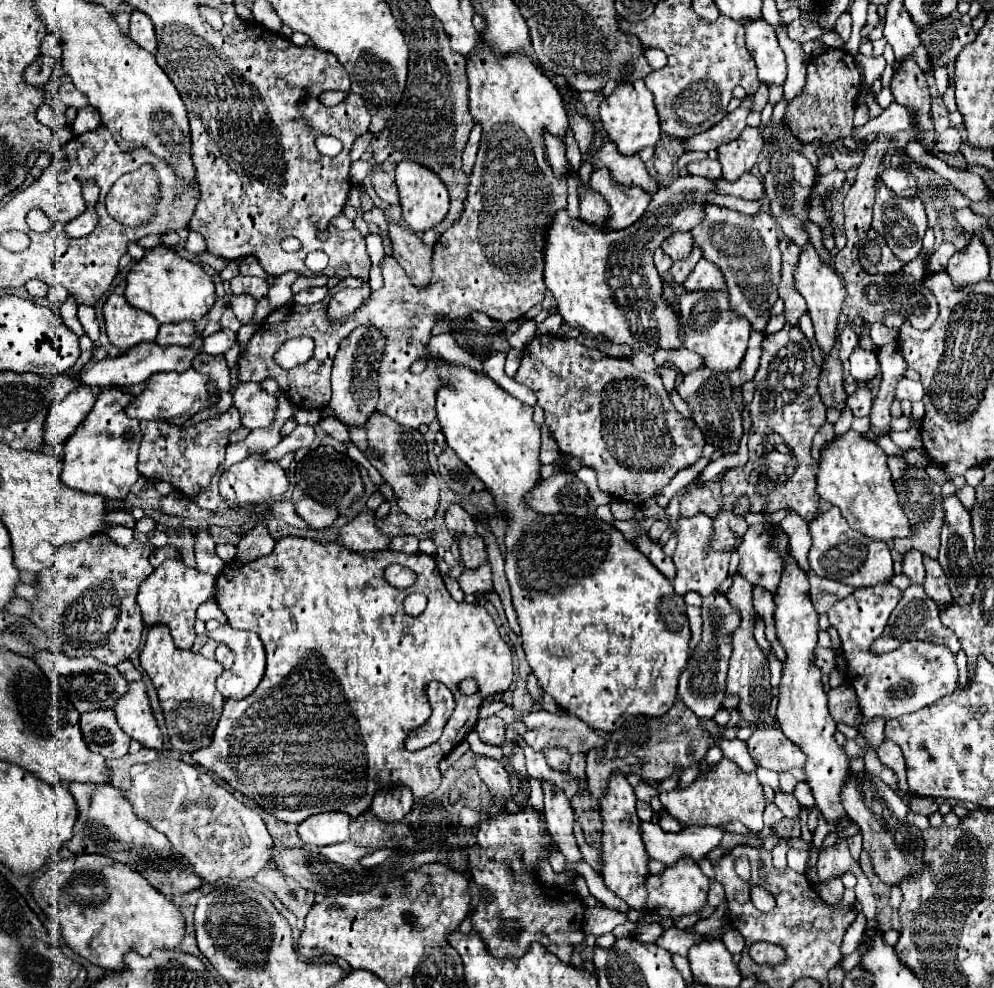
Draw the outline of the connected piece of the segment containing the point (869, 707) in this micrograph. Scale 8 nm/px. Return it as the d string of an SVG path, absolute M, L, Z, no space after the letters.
M877 583L873 587L861 587L849 597L839 599L827 613L843 643L847 659L847 679L857 693L861 713L869 719L895 719L905 713L919 711L921 707L931 705L943 695L949 695L957 689L955 655L945 645L937 645L931 641L913 641L885 655L873 655L869 651L871 643L875 641L875 637L881 635L901 597L901 589L897 589L895 585Z

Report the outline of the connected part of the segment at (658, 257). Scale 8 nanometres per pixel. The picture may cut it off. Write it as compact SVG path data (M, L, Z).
M657 249L655 251L655 267L657 267L657 271L659 271L661 277L667 277L671 265L673 265L673 259L669 255L665 255L663 249Z

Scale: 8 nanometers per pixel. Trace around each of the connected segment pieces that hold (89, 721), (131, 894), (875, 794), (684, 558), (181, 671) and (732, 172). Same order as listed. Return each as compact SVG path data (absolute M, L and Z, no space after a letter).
M101 709L81 715L81 735L89 751L103 755L105 759L123 757L129 751L129 735L121 731L113 709Z
M75 855L71 859L59 861L49 871L41 873L29 887L33 899L37 899L39 907L53 915L53 919L63 929L63 939L67 945L87 961L103 967L103 969L123 969L123 955L127 951L137 951L141 955L149 955L157 947L179 947L185 935L185 919L181 911L155 887L151 887L143 875L133 871L129 865L113 861L103 855Z
M849 771L845 785L841 789L841 803L849 817L861 827L863 835L863 851L867 851L877 877L895 887L901 885L911 875L923 871L923 839L921 833L913 833L911 825L907 825L905 817L909 807L905 807L903 799L889 789L879 777L873 777L865 771L853 773Z
M695 515L695 517L679 517L677 527L675 527L675 537L677 537L677 551L673 555L673 563L677 567L677 575L673 579L673 587L679 595L685 595L689 591L697 591L701 597L707 597L715 593L715 589L721 585L721 581L727 577L729 571L729 551L713 551L711 541L715 535L713 529L713 519L707 515Z
M157 623L149 629L139 661L159 693L165 727L173 747L191 753L209 745L225 705L225 697L215 687L215 679L223 673L223 665L215 659L207 659L193 651L179 649L171 639L169 627L163 623Z
M745 127L745 131L733 141L719 147L719 163L723 167L723 177L729 181L739 179L743 173L751 171L763 149L763 135L759 129Z

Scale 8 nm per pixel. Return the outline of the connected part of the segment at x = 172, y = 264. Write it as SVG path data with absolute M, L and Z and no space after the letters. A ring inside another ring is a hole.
M159 243L145 249L143 259L129 269L125 299L131 307L151 313L159 323L199 321L215 301L215 285L199 263L183 259L175 249Z

